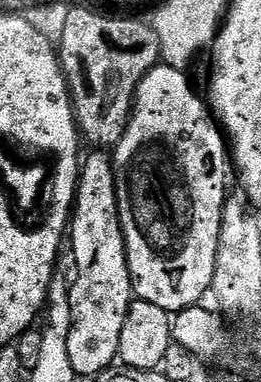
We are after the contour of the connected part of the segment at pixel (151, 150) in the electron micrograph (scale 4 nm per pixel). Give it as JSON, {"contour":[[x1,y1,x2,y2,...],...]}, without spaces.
{"contour":[[158,64,143,76,143,80,137,86,137,91,133,96,133,109,129,116,129,123,123,132,123,136,118,140,115,149,112,151,113,179,117,182,117,207,121,217,121,227,125,237,125,255,129,266,129,275,133,281,134,295,140,301,147,304,155,304,155,308,168,310,170,315,176,316,182,310,187,310,198,305,197,302,204,294,210,293,210,286,213,280,213,273,216,266,216,249,219,248,219,234,221,226,221,214,227,199,225,192,225,162,227,166,227,142,222,131,215,123,206,99,201,98,193,91,193,86,189,83,190,75,183,70,176,70,164,64]]}

